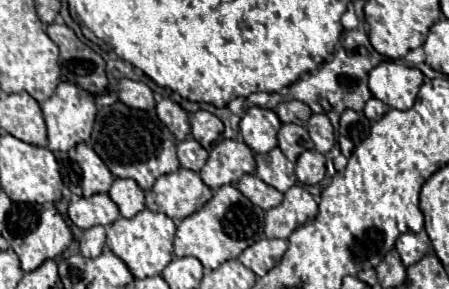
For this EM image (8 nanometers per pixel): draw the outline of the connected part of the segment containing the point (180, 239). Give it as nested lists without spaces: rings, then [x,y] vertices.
[[[222,185],[214,197],[176,227],[174,255],[196,257],[204,269],[216,269],[228,259],[236,259],[246,247],[264,237],[264,211],[250,203],[234,185]]]

